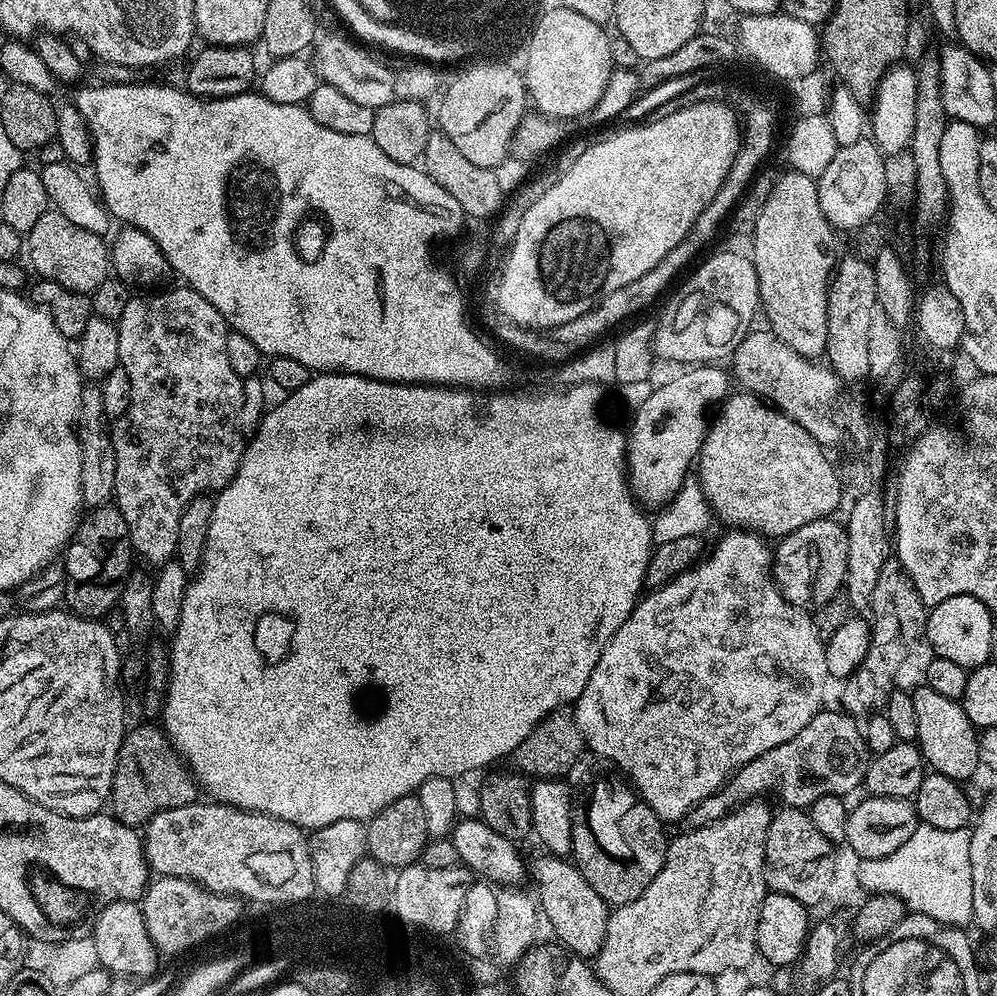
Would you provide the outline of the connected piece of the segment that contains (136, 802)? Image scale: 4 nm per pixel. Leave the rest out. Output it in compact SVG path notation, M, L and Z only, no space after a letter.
M141 722L137 728L129 727L120 745L116 769L112 779L110 812L123 824L143 826L154 814L178 806L197 803L196 777L172 747L167 736L155 723Z

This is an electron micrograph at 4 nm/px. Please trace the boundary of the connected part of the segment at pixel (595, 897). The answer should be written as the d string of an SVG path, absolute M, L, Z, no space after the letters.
M551 854L541 855L536 865L531 865L530 876L536 879L538 908L543 919L548 919L557 941L573 954L584 958L595 958L600 952L602 942L606 938L606 922L610 906L595 892L594 886L582 878L571 859Z

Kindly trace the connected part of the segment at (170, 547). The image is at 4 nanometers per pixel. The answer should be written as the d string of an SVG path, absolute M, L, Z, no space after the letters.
M187 286L172 288L169 292L156 290L151 294L140 294L144 296L129 295L126 302L126 310L122 310L120 319L115 321L118 330L118 358L119 367L130 374L130 406L126 414L122 414L111 425L112 441L114 442L114 454L116 455L116 473L114 474L114 503L119 508L122 518L126 518L126 526L130 534L133 553L144 560L149 560L153 566L168 563L176 554L176 543L178 542L178 522L182 518L185 506L196 496L208 493L215 494L225 488L234 478L234 474L240 465L240 459L244 457L246 447L246 436L239 430L239 408L243 402L244 381L234 369L230 367L230 358L226 358L226 338L229 334L229 326L218 314L218 310L202 294Z

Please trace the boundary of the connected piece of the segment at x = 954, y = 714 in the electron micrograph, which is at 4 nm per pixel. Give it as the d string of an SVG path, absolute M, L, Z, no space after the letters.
M920 686L917 692L911 693L914 711L918 717L918 734L915 743L924 756L925 765L938 774L946 774L946 778L967 782L976 771L981 771L978 754L978 729L966 718L966 710L959 700L942 698L942 694L934 694L927 686Z

